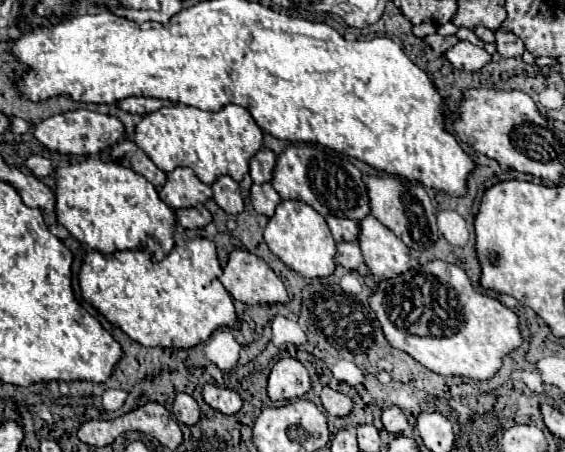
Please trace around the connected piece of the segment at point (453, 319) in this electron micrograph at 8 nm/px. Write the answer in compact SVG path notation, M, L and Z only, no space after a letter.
M439 259L427 265L419 265L389 281L377 279L377 289L371 295L369 305L377 313L387 341L393 347L409 353L425 369L439 375L463 375L475 381L487 381L501 369L503 359L523 341L519 317L511 309L501 305L495 297L479 293L461 267Z

